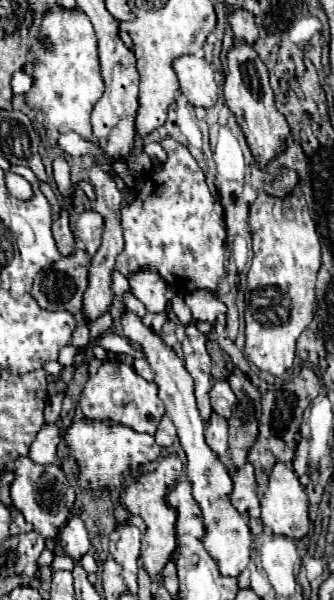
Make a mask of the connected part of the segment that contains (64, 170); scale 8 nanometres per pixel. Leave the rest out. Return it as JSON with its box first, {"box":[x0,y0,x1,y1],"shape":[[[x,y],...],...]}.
{"box":[52,158,72,198],"shape":[[[56,158],[52,162],[54,166],[54,180],[64,198],[72,196],[72,182],[70,182],[70,164],[64,158]]]}

